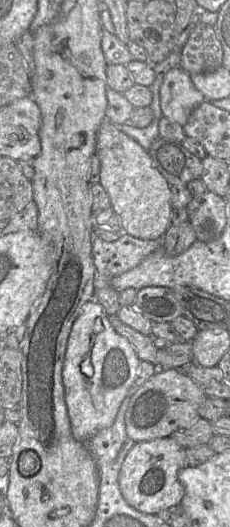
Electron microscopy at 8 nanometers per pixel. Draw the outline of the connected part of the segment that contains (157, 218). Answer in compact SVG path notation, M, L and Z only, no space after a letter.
M105 118L97 132L95 155L101 165L99 182L109 196L123 232L143 240L163 238L171 226L170 185L154 166L149 153Z

